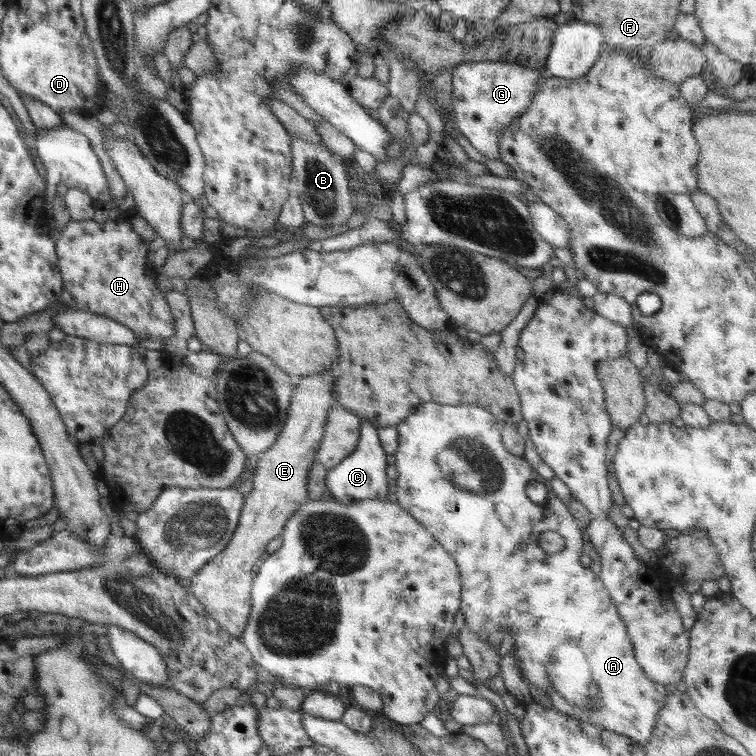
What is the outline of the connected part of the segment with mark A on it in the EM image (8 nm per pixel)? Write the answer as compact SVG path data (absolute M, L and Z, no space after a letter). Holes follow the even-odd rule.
M433 402L422 403L412 416L408 415L400 424L395 426L398 433L398 449L393 454L396 457L395 468L398 472L396 479L396 500L403 510L406 510L421 526L424 526L432 536L446 549L446 552L456 561L461 576L461 605L459 611L464 614L466 626L471 630L472 634L485 630L488 633L504 632L504 636L512 638L512 652L516 658L516 666L520 672L520 676L525 682L542 688L554 709L559 710L562 714L568 714L572 718L596 724L604 731L625 737L629 741L638 742L645 745L652 737L656 720L658 720L658 712L661 712L666 697L670 692L666 690L664 685L649 679L644 671L640 668L638 661L635 659L634 647L630 636L626 630L626 626L614 603L612 603L608 590L603 586L600 577L585 568L580 563L580 555L583 554L585 547L584 539L582 539L582 522L576 520L567 509L567 504L562 502L550 492L549 499L546 504L534 504L532 500L527 498L526 486L534 482L548 485L548 481L544 480L536 470L530 467L530 464L523 459L512 455L506 451L503 446L501 431L502 425L497 418L488 412L483 406L475 404L464 406L450 406ZM552 530L564 537L564 550L556 552L556 554L548 554L544 552L536 542L538 542L538 534Z

